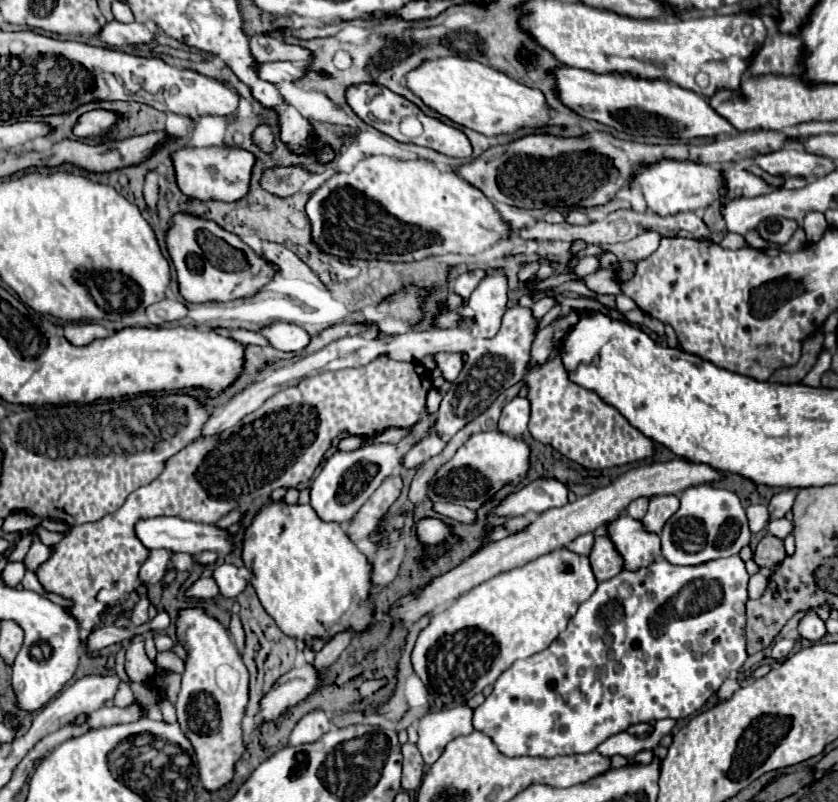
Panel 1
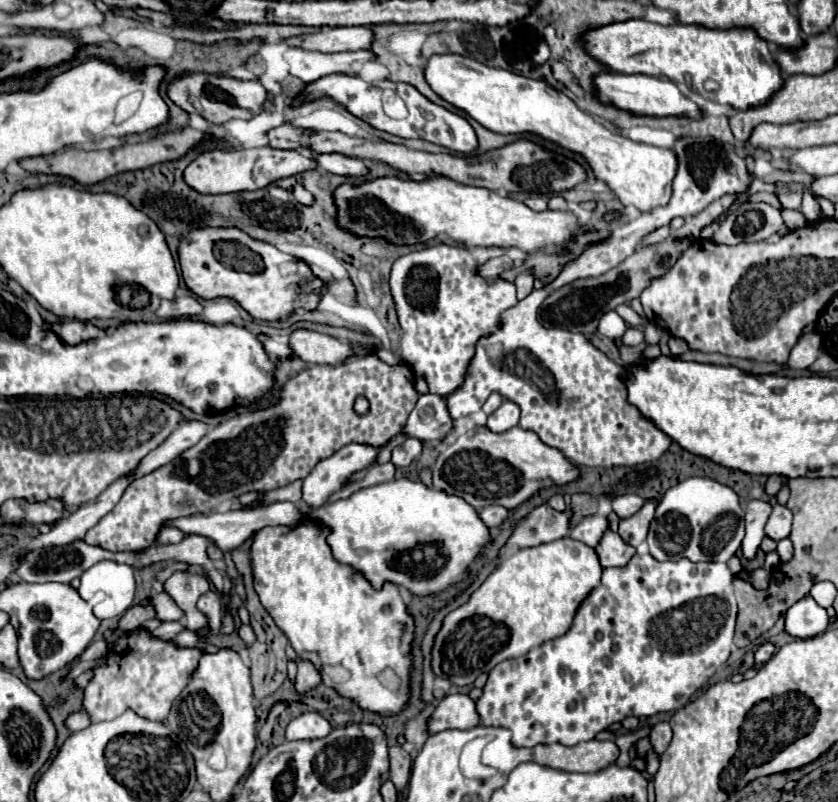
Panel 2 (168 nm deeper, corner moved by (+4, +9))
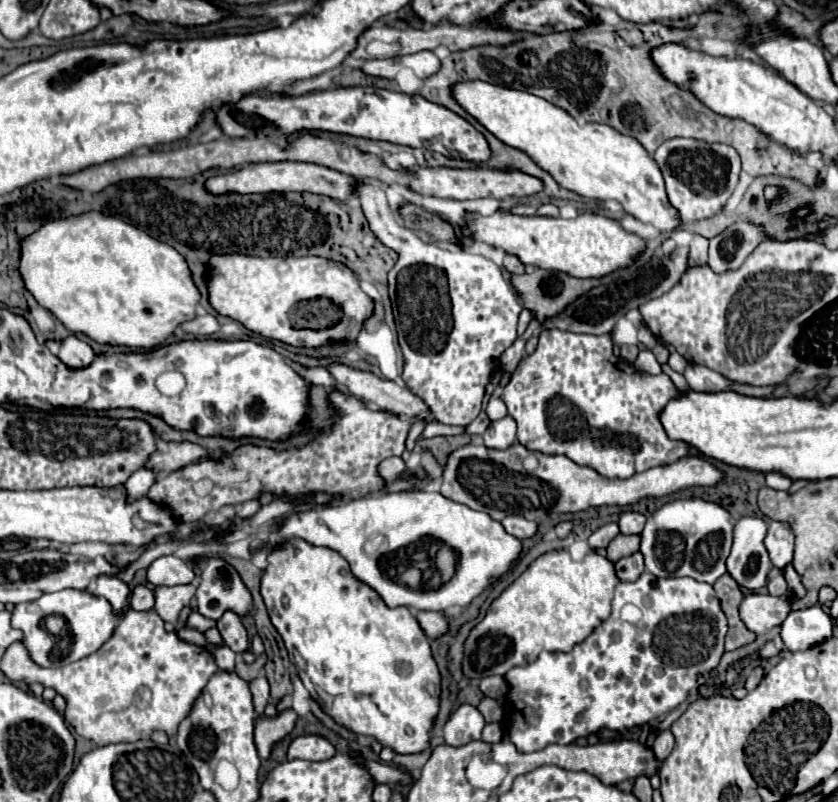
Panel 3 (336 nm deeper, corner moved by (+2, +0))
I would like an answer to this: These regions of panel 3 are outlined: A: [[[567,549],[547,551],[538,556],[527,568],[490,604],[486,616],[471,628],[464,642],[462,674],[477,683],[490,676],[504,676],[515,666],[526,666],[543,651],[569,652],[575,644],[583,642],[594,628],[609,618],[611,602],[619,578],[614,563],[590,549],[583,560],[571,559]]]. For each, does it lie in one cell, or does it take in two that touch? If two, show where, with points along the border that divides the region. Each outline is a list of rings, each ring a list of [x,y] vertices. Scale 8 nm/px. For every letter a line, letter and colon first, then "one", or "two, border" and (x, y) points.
A: one

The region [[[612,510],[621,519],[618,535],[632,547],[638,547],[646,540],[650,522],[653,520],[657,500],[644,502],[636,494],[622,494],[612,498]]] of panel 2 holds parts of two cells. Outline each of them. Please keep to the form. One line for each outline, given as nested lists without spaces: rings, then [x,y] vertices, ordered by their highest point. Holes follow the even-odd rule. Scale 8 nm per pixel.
[[[622,494],[615,496],[610,501],[612,506],[611,511],[616,513],[621,520],[632,517],[632,515],[635,515],[645,505],[644,499],[636,494]]]
[[[657,500],[647,501],[635,515],[619,521],[617,533],[623,541],[635,548],[646,540],[656,505]]]

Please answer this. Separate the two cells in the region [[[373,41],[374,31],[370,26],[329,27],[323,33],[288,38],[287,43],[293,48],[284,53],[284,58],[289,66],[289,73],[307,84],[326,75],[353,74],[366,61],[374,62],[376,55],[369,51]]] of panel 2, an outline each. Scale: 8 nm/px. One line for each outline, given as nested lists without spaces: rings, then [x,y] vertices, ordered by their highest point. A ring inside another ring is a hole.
[[[370,26],[329,27],[328,31],[288,38],[287,43],[300,49],[321,53],[370,50],[374,31]]]
[[[293,46],[284,58],[289,73],[307,84],[326,75],[356,73],[366,61],[374,62],[376,55],[369,50],[321,53]]]

